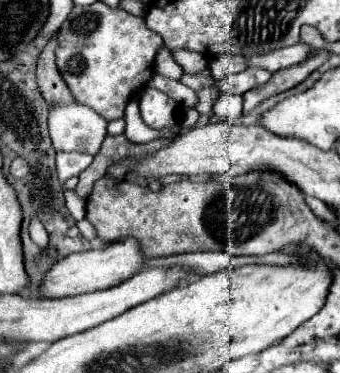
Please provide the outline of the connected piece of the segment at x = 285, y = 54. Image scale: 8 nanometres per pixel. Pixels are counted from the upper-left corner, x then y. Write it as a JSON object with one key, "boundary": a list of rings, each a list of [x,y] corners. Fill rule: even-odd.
{"boundary":[[[293,44],[283,50],[267,52],[267,54],[257,54],[257,56],[247,56],[247,62],[251,68],[267,68],[271,72],[277,72],[281,68],[291,68],[301,62],[305,62],[313,52],[313,46],[309,44]]]}

